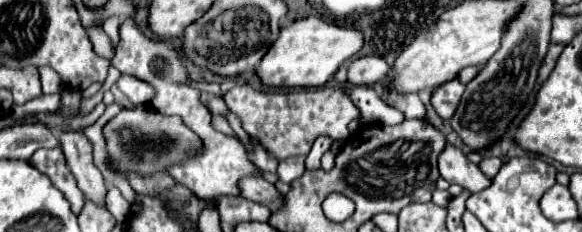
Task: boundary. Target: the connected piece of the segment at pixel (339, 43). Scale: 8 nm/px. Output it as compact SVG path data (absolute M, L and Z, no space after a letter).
M304 17L280 31L276 43L256 67L256 73L266 87L322 87L346 59L362 49L362 45L364 35L358 29L338 27L322 17Z

